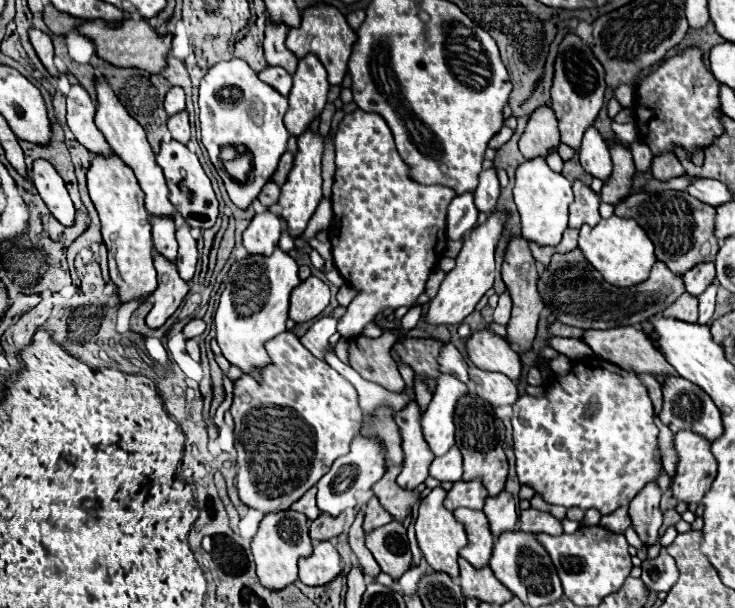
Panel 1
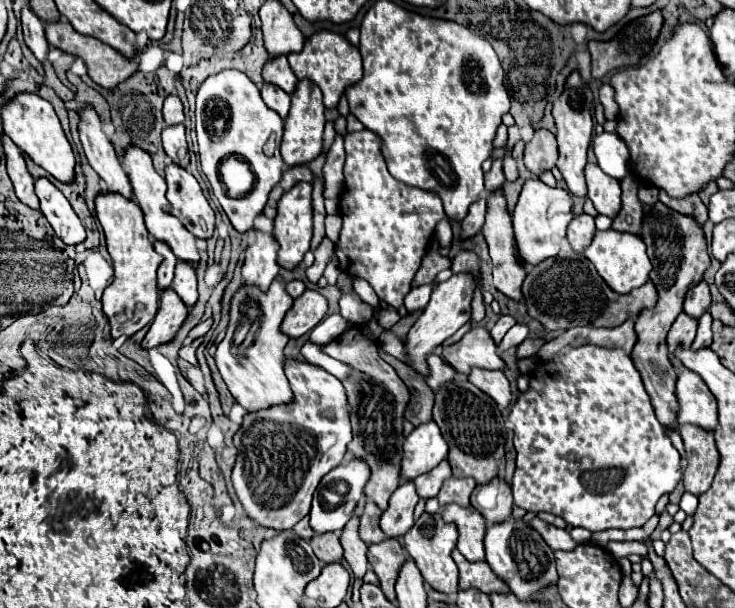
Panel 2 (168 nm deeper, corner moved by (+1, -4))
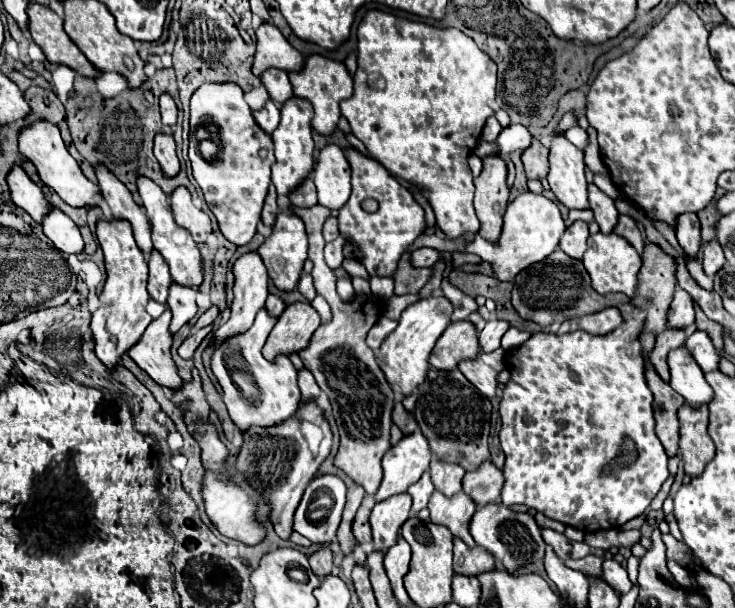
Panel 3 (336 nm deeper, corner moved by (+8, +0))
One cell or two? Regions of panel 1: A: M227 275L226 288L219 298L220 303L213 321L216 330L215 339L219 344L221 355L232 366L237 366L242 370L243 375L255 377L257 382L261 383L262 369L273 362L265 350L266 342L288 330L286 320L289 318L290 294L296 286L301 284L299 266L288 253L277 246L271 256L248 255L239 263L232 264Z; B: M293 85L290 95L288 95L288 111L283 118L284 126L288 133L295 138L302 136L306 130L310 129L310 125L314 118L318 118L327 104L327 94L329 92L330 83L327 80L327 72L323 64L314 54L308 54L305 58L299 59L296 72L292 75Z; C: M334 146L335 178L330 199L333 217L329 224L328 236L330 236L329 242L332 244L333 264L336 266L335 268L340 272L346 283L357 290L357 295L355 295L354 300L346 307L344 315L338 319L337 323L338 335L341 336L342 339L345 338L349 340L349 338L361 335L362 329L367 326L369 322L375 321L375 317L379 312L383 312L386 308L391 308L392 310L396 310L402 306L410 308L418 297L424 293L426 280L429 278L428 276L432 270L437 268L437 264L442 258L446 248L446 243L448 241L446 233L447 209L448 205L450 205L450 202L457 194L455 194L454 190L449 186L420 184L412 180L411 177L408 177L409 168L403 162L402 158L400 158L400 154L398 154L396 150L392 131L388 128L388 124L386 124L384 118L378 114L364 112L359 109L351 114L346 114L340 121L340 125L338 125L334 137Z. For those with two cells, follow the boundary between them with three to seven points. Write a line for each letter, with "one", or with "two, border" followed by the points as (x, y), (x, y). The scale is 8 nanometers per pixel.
A: one
B: one
C: one

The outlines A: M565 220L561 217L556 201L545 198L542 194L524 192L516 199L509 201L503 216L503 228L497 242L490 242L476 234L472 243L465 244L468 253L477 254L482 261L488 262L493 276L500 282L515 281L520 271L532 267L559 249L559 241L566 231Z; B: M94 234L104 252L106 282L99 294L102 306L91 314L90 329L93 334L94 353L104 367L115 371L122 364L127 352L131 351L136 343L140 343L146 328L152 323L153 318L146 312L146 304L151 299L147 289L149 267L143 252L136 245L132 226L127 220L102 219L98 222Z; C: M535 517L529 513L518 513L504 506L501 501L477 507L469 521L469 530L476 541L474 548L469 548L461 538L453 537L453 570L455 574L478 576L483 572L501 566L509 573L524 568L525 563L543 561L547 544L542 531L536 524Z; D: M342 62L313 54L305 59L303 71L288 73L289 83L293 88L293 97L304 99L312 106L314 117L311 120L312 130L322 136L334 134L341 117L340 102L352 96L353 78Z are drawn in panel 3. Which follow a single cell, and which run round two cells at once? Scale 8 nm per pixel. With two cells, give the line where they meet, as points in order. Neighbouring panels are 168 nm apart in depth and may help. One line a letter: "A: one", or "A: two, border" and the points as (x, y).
A: one
B: one
C: two, border (476, 545), (487, 549), (492, 554), (496, 564)
D: one

